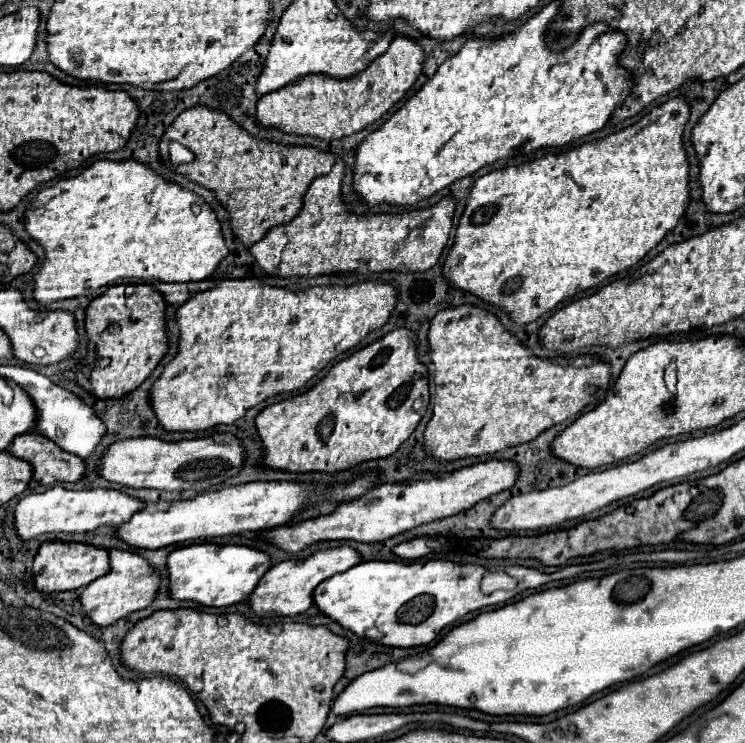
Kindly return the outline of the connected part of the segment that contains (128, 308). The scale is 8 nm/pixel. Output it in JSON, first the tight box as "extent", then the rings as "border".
{"extent":[76,283,168,399],"border":[[[146,283],[136,285],[130,295],[126,295],[126,285],[110,285],[110,289],[94,297],[86,309],[86,335],[88,357],[84,365],[92,363],[92,353],[96,359],[108,357],[110,365],[98,367],[88,377],[76,381],[100,399],[124,397],[156,369],[168,351],[164,295]]]}

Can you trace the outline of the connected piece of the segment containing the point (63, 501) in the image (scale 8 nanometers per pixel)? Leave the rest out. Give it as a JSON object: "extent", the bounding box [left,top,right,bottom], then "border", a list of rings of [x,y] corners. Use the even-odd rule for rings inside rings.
{"extent":[14,485,142,539],"border":[[[60,485],[38,493],[38,495],[26,495],[18,501],[14,519],[16,519],[16,531],[20,539],[32,539],[42,533],[58,533],[58,531],[94,531],[104,525],[124,525],[138,509],[142,509],[140,499],[132,499],[130,495],[118,491],[118,489],[82,489],[72,491],[64,489]]]}

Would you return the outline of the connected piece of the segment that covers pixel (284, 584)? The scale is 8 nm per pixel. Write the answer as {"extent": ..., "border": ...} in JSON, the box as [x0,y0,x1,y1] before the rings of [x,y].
{"extent":[250,545,362,617],"border":[[[340,545],[340,547],[328,547],[322,551],[312,553],[306,559],[288,559],[282,561],[278,565],[274,565],[258,583],[258,587],[254,589],[254,593],[250,595],[250,605],[254,609],[256,615],[260,617],[272,617],[272,615],[280,615],[280,617],[294,617],[300,615],[304,611],[308,611],[314,605],[314,589],[328,577],[336,575],[336,573],[344,573],[350,567],[358,565],[362,559],[362,555],[350,547],[350,545]]]}

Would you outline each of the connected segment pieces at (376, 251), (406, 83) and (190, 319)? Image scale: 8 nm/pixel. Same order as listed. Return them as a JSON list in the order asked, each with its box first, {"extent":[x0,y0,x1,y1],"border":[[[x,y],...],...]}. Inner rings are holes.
[{"extent":[250,159,456,277],"border":[[[338,159],[328,175],[318,177],[308,193],[304,195],[302,211],[286,225],[272,227],[266,237],[250,247],[250,253],[258,261],[258,265],[268,275],[280,277],[302,277],[302,275],[320,275],[320,273],[344,273],[344,271],[426,271],[436,265],[442,255],[442,249],[448,243],[452,229],[452,215],[456,209],[456,199],[452,195],[444,197],[432,207],[426,209],[410,209],[404,213],[364,213],[356,215],[348,211],[342,201],[342,179],[344,179],[346,163]],[[422,221],[428,221],[424,229],[420,229]]]},{"extent":[258,35,426,139],"border":[[[398,35],[386,53],[376,57],[364,71],[348,77],[334,79],[330,75],[306,75],[278,91],[266,93],[258,101],[258,121],[264,127],[280,127],[288,133],[312,135],[320,139],[340,139],[372,125],[388,109],[400,101],[422,73],[426,61],[424,49],[416,39]]]},{"extent":[150,277,398,431],"border":[[[246,277],[246,279],[226,279],[214,289],[194,293],[176,313],[176,319],[178,319],[178,325],[180,325],[180,347],[178,347],[178,355],[164,367],[160,379],[150,389],[152,409],[156,411],[156,417],[158,417],[158,421],[162,423],[162,427],[166,431],[206,431],[206,429],[212,429],[218,423],[224,423],[224,425],[234,423],[250,407],[266,401],[268,397],[278,395],[278,393],[290,393],[290,391],[296,391],[296,389],[304,387],[332,359],[336,359],[340,353],[356,347],[370,331],[376,331],[376,329],[384,327],[384,323],[390,319],[392,309],[396,307],[396,301],[398,301],[398,285],[396,283],[384,283],[384,281],[360,281],[360,283],[354,283],[354,285],[348,285],[348,287],[318,285],[318,287],[310,287],[310,289],[292,293],[284,287],[262,285],[258,277]]]}]

